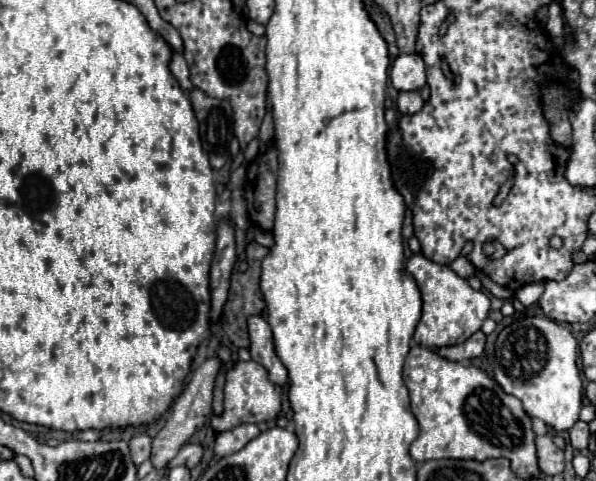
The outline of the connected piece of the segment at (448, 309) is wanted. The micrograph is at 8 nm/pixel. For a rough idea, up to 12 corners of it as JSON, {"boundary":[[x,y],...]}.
{"boundary":[[413,255],[429,349],[461,345],[487,319],[485,293],[447,265]]}

